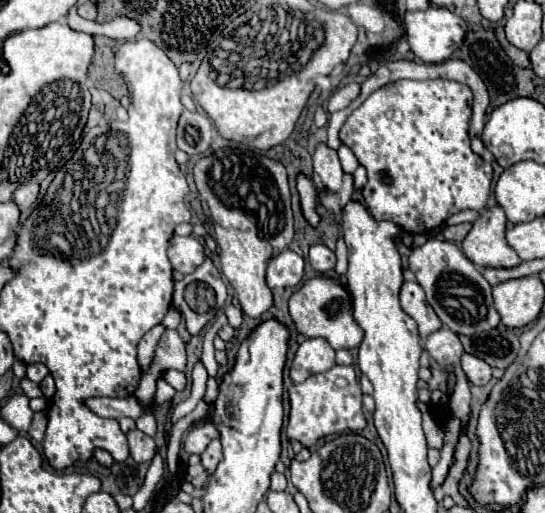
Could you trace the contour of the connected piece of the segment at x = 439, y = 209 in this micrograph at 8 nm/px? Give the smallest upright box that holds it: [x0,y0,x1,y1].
[339,81,493,235]

